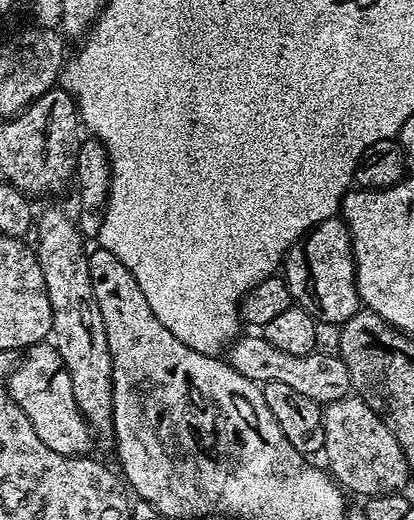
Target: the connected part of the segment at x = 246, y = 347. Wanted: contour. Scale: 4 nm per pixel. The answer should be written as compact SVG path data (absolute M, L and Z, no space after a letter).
M244 333L231 343L229 365L237 372L241 372L241 376L245 376L249 381L260 384L265 382L286 384L323 406L350 395L352 389L349 370L343 358L336 353L325 354L322 350L316 350L305 356L290 355L289 352L282 352L281 348L269 344L269 340L265 340L258 333L247 333L251 334Z

